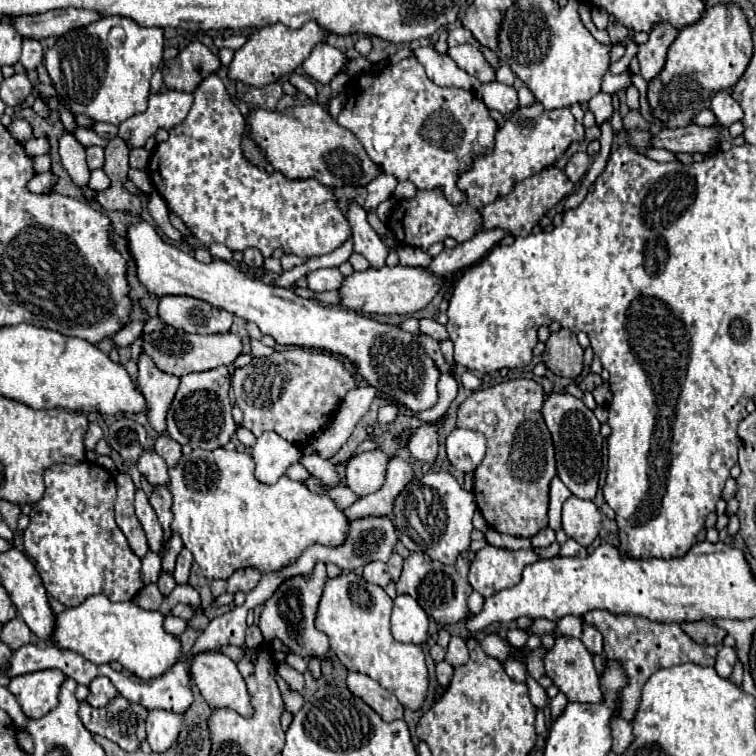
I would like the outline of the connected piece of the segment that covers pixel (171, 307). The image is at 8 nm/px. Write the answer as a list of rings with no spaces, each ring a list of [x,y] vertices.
[[[162,296],[158,314],[168,326],[196,334],[228,332],[232,326],[230,312],[192,296]]]

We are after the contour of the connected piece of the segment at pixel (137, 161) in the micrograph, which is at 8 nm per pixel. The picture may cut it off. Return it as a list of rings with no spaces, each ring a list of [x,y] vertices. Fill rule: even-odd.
[[[132,148],[130,150],[130,166],[136,170],[146,170],[150,154],[144,148]]]

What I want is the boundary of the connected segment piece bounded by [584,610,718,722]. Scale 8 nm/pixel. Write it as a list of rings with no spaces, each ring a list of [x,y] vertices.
[[[592,610],[584,614],[584,620],[588,624],[594,624],[602,636],[604,636],[604,656],[618,660],[622,668],[628,674],[628,686],[620,692],[620,714],[624,720],[632,722],[632,716],[636,714],[636,708],[640,704],[640,692],[646,680],[658,670],[658,668],[670,668],[684,662],[692,662],[698,666],[714,666],[716,662],[716,646],[700,646],[692,638],[688,638],[684,632],[676,632],[676,626],[680,624],[664,624],[664,622],[652,622],[642,616],[628,616],[628,614],[610,614],[608,610]]]

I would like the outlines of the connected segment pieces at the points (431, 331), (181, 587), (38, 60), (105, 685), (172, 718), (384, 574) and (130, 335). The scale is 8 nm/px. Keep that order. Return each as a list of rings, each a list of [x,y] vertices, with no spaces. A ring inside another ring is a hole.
[[[422,318],[422,320],[420,320],[420,330],[422,330],[424,334],[432,336],[432,338],[438,340],[438,342],[444,342],[444,340],[450,338],[448,332],[446,332],[446,326],[442,326],[440,322],[430,320],[430,318]]]
[[[178,584],[162,602],[162,612],[166,614],[172,606],[176,604],[190,604],[194,608],[194,614],[202,614],[202,606],[200,606],[200,596],[198,596],[198,590],[194,590],[192,586],[188,584]]]
[[[26,38],[24,44],[22,44],[20,64],[22,64],[28,72],[30,72],[30,70],[36,70],[36,68],[42,64],[42,56],[44,56],[44,50],[42,50],[40,42]]]
[[[98,676],[96,680],[92,680],[92,684],[88,686],[90,694],[88,694],[88,702],[96,708],[106,706],[110,700],[114,700],[118,696],[116,686],[106,678],[106,676]]]
[[[150,710],[146,718],[148,742],[154,752],[166,752],[180,734],[182,714],[172,714],[168,710]]]
[[[370,562],[364,566],[364,580],[376,586],[386,586],[390,582],[390,574],[386,570],[384,562]]]
[[[130,322],[130,324],[126,324],[120,332],[116,332],[116,334],[112,336],[114,346],[130,346],[130,344],[140,336],[142,326],[144,326],[142,322]]]

